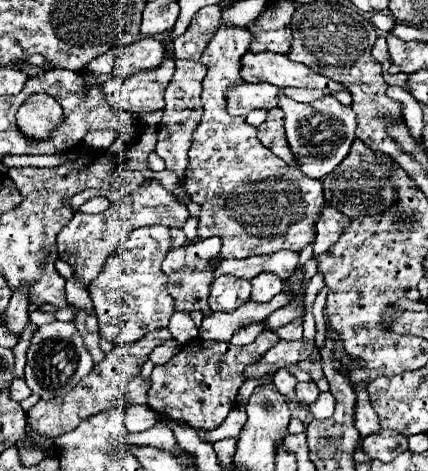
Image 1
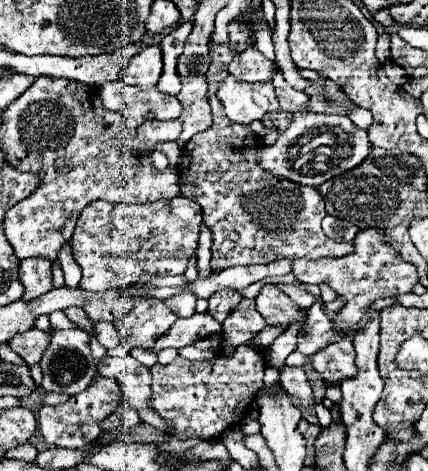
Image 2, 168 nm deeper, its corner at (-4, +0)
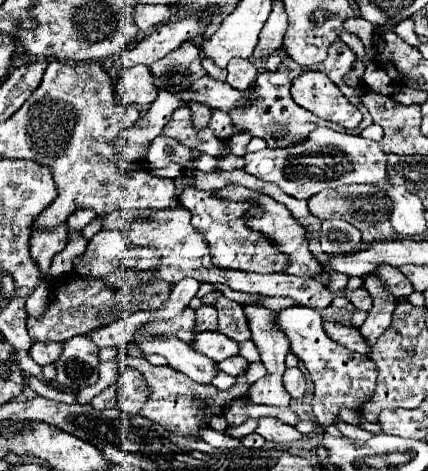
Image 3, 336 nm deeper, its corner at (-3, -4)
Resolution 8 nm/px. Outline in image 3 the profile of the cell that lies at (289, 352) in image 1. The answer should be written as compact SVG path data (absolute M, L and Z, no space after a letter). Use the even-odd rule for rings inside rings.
M324 322L324 330L326 330L328 338L332 338L334 342L346 346L352 352L360 352L360 354L370 352L370 346L364 342L358 328L348 328L348 326L342 326L342 324L338 326L336 322Z

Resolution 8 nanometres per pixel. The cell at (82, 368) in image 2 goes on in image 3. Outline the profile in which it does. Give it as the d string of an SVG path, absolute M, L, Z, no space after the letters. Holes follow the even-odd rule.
M76 336L62 344L60 360L56 360L54 382L62 390L80 390L98 380L98 346L86 336Z

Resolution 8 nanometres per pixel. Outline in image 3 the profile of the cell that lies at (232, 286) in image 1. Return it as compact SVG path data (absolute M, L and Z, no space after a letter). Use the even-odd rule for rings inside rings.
M204 304L196 310L196 328L198 332L202 330L216 330L218 326L218 312L212 308L212 304Z

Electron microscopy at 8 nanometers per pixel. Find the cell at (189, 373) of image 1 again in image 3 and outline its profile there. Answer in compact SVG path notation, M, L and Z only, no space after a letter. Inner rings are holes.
M127 356L125 359L119 360L118 373L123 372L127 366L136 368L144 376L144 380L150 388L150 396L148 396L144 408L140 410L140 416L160 424L162 428L166 428L172 434L188 436L194 440L202 440L198 436L198 432L204 428L210 428L212 418L222 416L224 406L230 404L232 400L244 398L250 388L246 382L246 374L236 376L236 384L230 390L218 390L212 384L198 384L198 382L190 380L182 372L176 372L172 366L152 366L146 358Z

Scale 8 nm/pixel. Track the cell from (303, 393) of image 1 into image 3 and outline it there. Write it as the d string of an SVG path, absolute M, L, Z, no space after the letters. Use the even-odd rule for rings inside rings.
M286 368L284 372L284 386L288 390L288 394L296 400L302 398L306 392L306 382L304 382L304 374L300 372L300 368Z

